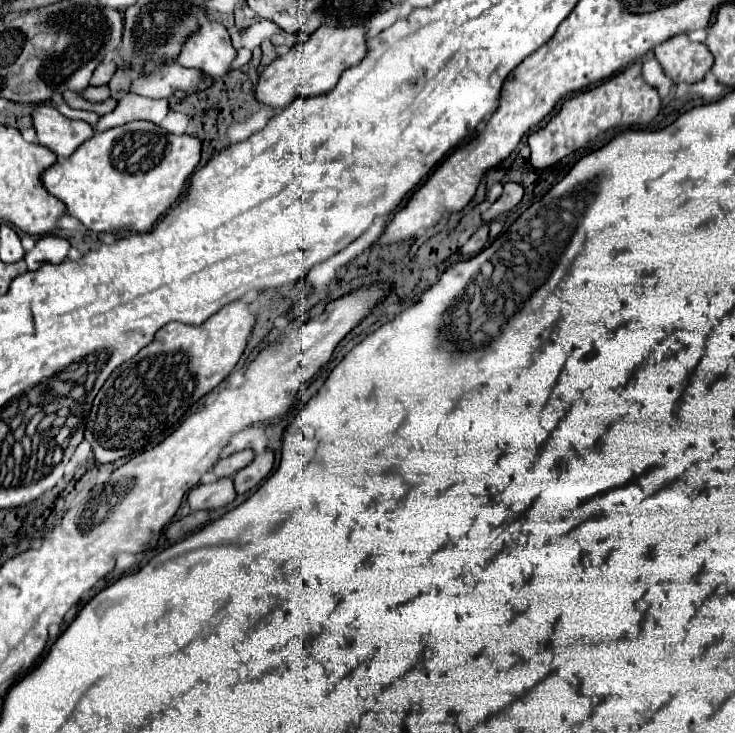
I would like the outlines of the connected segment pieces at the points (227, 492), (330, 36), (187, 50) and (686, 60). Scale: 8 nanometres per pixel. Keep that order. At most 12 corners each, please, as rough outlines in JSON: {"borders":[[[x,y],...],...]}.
{"borders":[[[234,480],[200,484],[188,494],[192,510],[214,510],[236,498]],[[320,26],[276,58],[256,98],[330,92],[368,54],[366,26]],[[204,22],[178,64],[230,74],[236,50],[218,22]],[[688,34],[654,54],[674,84],[698,82],[710,50]]]}

